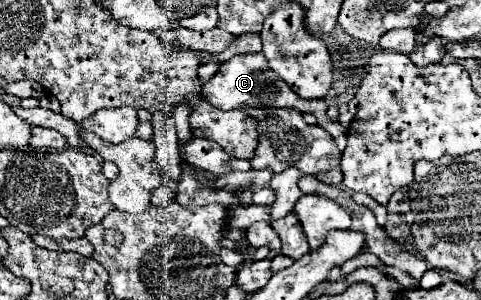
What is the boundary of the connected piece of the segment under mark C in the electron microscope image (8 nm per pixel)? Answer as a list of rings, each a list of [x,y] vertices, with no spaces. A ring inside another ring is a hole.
[[[240,54],[224,62],[220,70],[214,74],[214,78],[202,84],[202,96],[204,100],[208,100],[212,106],[220,110],[232,110],[232,108],[238,108],[240,104],[248,104],[248,106],[280,106],[280,108],[296,108],[298,112],[312,112],[318,118],[320,126],[332,134],[338,150],[342,152],[346,148],[346,128],[340,122],[332,122],[326,116],[326,110],[328,110],[326,100],[300,98],[270,68],[266,68],[264,54]]]

